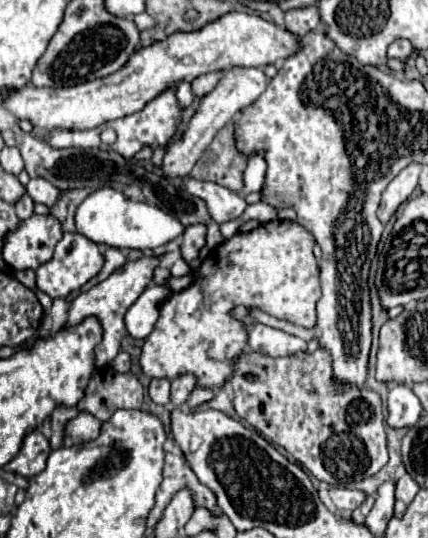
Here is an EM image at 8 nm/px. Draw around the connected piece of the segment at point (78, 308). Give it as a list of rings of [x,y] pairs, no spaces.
[[[140,257],[138,261],[128,261],[120,269],[116,269],[108,279],[100,281],[92,289],[80,293],[70,303],[70,317],[68,317],[68,323],[66,323],[68,327],[78,325],[88,315],[98,317],[102,327],[104,327],[104,337],[102,337],[100,345],[96,347],[96,365],[98,367],[108,365],[116,357],[116,353],[120,351],[120,341],[126,333],[124,315],[126,315],[128,307],[138,299],[138,295],[146,289],[146,285],[152,281],[152,275],[154,275],[154,269],[158,267],[158,263],[160,263],[160,257]]]

